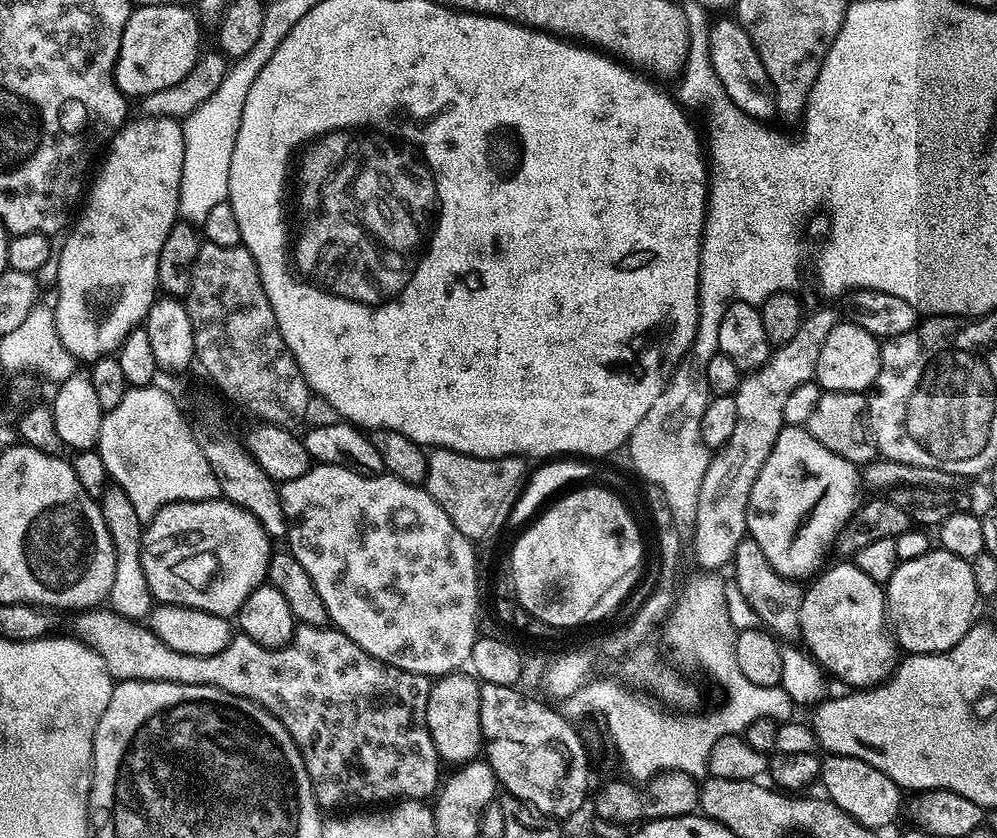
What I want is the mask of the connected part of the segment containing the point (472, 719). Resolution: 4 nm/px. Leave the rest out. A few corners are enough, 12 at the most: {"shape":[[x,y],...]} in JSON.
{"shape":[[463,671],[432,684],[426,726],[437,757],[470,763],[485,743],[480,684]]}

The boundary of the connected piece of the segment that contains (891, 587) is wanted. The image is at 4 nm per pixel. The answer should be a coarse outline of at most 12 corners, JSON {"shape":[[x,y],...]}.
{"shape":[[936,546],[886,585],[895,643],[921,656],[977,623],[971,563]]}

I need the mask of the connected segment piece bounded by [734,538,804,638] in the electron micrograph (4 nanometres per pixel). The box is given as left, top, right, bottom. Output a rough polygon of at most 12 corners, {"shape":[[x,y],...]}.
{"shape":[[751,538],[736,548],[734,577],[761,625],[800,630],[804,588],[778,574]]}

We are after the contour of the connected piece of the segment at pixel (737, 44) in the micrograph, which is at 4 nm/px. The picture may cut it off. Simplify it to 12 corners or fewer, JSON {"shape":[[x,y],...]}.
{"shape":[[739,20],[711,21],[708,57],[730,102],[777,115],[775,86]]}

